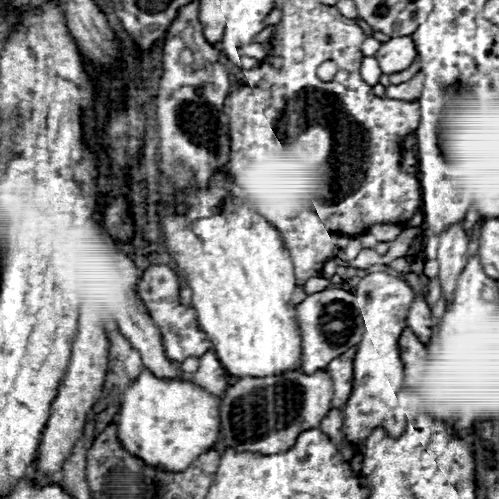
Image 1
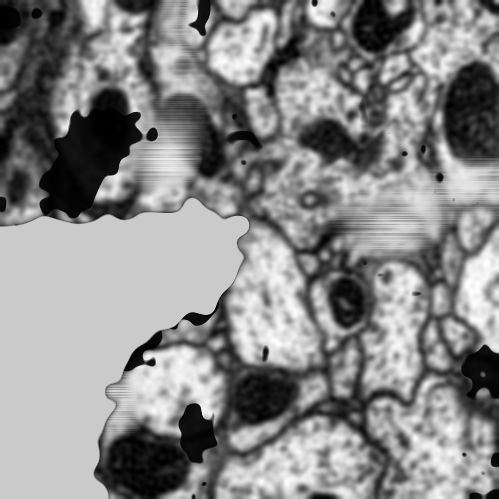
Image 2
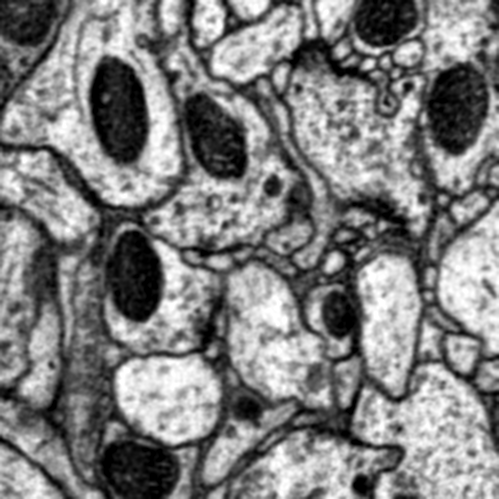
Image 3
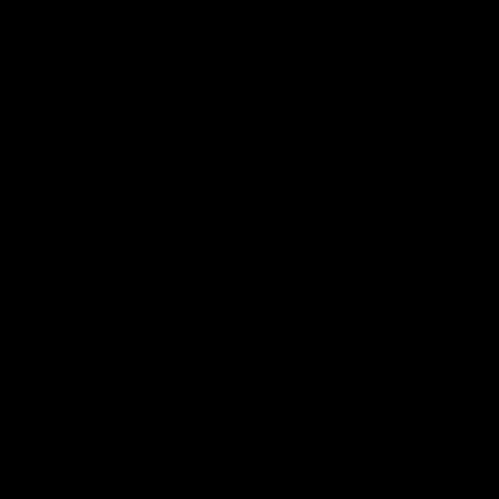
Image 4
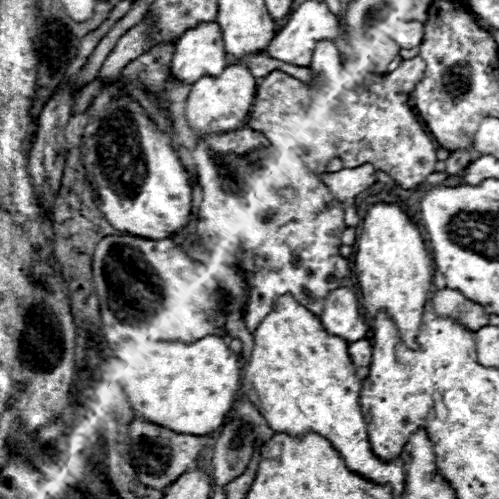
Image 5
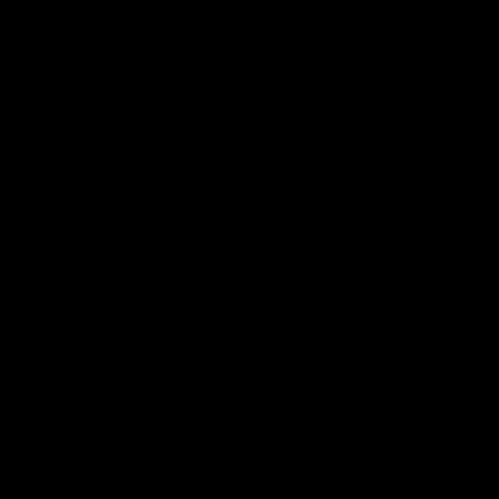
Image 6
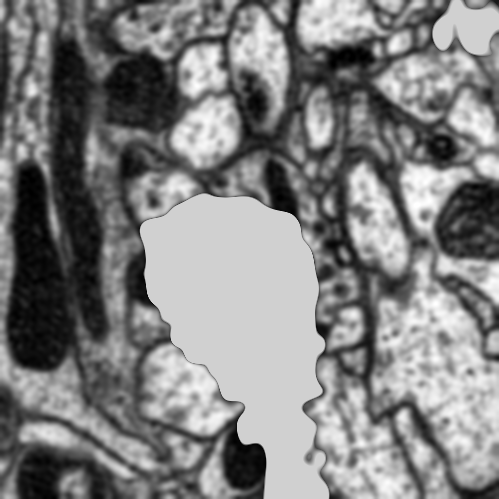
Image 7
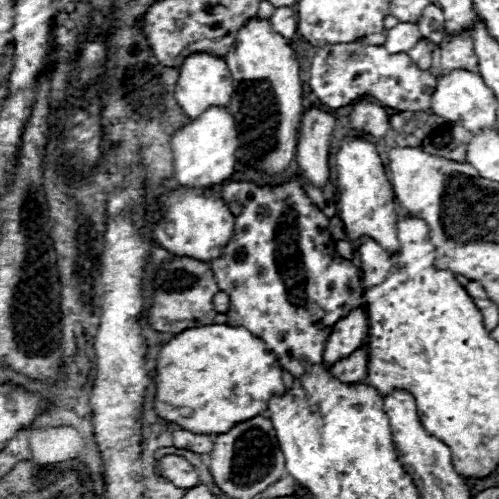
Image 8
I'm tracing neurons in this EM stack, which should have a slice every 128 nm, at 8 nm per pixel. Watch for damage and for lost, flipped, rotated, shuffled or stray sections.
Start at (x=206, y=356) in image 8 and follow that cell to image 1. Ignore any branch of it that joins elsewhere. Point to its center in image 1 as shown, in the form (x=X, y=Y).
(x=169, y=423)

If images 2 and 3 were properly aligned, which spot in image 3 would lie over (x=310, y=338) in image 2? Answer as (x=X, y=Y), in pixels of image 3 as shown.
(x=299, y=347)

